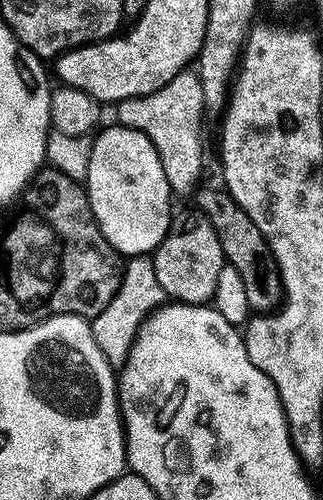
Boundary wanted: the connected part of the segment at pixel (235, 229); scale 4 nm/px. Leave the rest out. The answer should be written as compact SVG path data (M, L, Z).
M202 187L196 193L196 207L204 216L211 218L211 226L215 226L215 234L219 234L219 243L223 246L223 254L228 267L234 268L239 274L239 278L243 278L243 284L247 286L250 309L261 314L272 313L282 303L283 289L281 287L281 271L277 269L277 263L273 260L269 243L263 238L259 226L255 226L255 222L251 222L251 218L247 218L245 211L233 201L228 191L220 190L221 192L216 192L213 188L204 188Z

